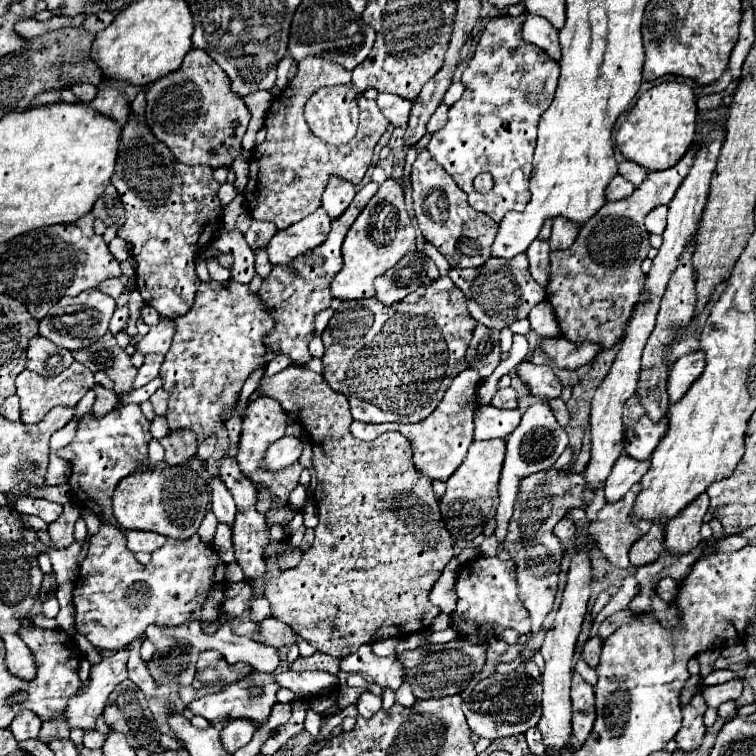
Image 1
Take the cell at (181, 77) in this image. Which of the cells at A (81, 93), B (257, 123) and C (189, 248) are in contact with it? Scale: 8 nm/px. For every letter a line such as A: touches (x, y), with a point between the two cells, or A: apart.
A: apart
B: touches (248, 122)
C: touches (169, 149)

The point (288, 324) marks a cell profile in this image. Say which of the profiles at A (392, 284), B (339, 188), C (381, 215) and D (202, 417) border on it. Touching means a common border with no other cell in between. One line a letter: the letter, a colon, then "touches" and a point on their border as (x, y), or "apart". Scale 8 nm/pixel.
A: apart
B: touches (347, 208)
C: touches (344, 239)
D: touches (270, 318)

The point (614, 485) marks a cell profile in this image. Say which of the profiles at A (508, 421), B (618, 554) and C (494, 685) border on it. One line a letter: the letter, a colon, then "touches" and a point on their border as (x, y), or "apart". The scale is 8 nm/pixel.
A: apart
B: touches (624, 495)
C: apart

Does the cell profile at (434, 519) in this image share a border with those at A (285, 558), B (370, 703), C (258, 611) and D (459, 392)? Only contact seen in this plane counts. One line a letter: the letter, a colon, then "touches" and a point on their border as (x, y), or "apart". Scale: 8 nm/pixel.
A: touches (296, 565)
B: apart
C: touches (271, 606)
D: touches (404, 436)

